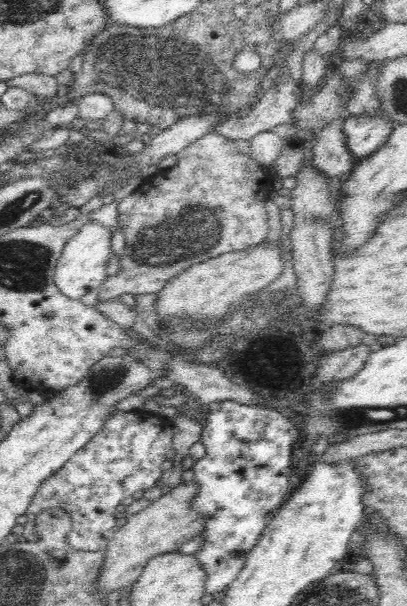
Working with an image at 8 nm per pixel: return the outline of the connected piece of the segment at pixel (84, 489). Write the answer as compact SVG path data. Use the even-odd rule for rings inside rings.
M117 410L81 449L78 449L63 467L44 479L27 509L24 536L27 542L39 539L34 528L37 517L46 510L59 508L71 515L73 529L67 535L67 544L79 551L106 550L118 531L117 507L123 499L139 496L155 487L162 476L161 463L171 451L174 431L167 417L145 410Z

